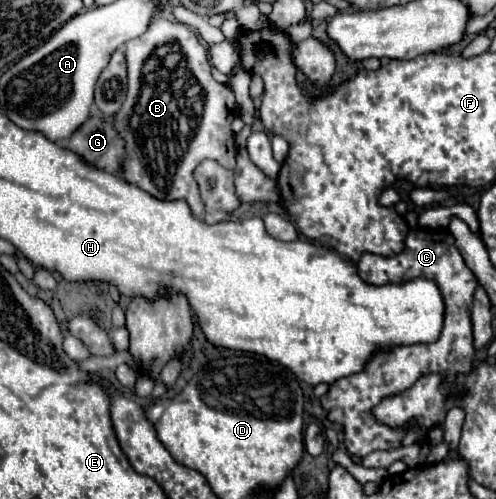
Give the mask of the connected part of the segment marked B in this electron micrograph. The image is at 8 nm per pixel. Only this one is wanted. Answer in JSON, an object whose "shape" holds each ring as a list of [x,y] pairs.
{"shape":[[[154,16],[148,30],[126,42],[126,66],[128,66],[128,96],[116,114],[116,130],[126,140],[126,160],[122,178],[158,200],[186,200],[192,216],[204,218],[204,204],[198,194],[198,184],[192,170],[204,158],[226,158],[226,166],[236,164],[236,144],[232,134],[232,120],[238,116],[234,92],[228,84],[220,84],[212,78],[212,66],[208,64],[208,50],[200,44],[196,32],[176,20]]]}

